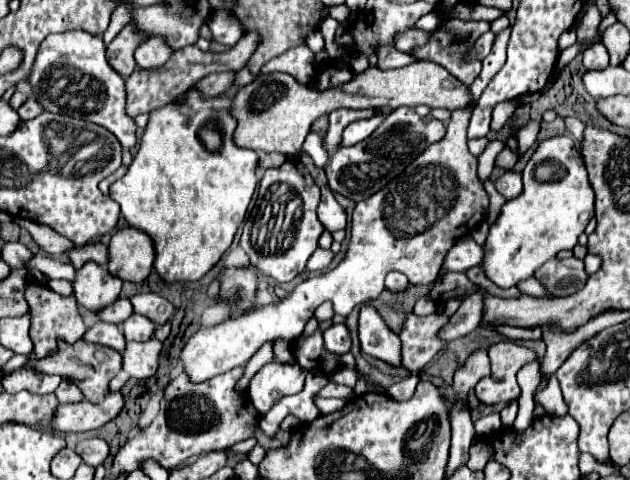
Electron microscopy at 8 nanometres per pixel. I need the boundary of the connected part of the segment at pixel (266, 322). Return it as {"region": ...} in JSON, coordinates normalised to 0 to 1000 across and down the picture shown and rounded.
{"region":[[[808,56],[786,69],[779,110],[767,123],[767,148],[744,177],[751,217],[716,231],[710,281],[681,302],[678,315],[671,315],[633,369],[598,398],[598,406],[563,427],[557,452],[557,506],[548,540],[529,565],[484,581],[440,635],[408,640],[398,652],[360,665],[351,677],[316,685],[294,715],[287,756],[303,798],[329,794],[392,756],[417,715],[437,702],[459,710],[471,706],[500,644],[516,627],[529,631],[532,656],[551,660],[563,635],[589,627],[608,606],[608,585],[617,565],[643,569],[649,590],[687,590],[694,581],[706,523],[713,523],[725,498],[751,485],[776,440],[776,406],[757,365],[757,327],[741,310],[741,267],[757,206],[802,131],[808,69]]]}

